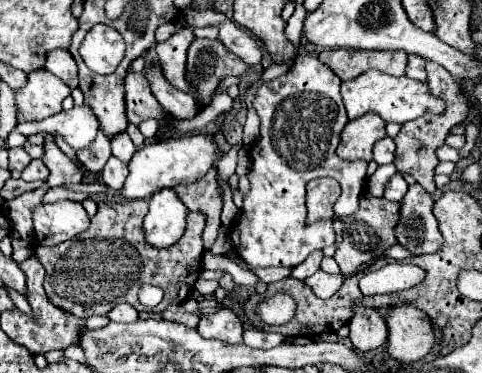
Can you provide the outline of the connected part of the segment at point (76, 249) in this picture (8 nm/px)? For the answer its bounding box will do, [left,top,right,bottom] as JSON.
[35,201,207,317]

